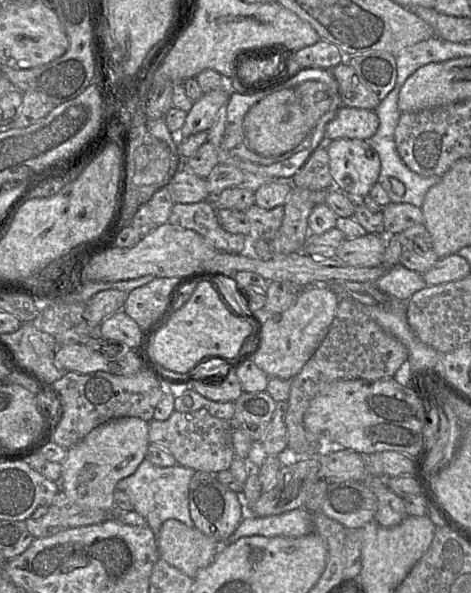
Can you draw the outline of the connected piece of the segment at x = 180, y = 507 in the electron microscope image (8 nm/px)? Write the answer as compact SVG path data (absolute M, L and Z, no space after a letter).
M145 458L132 475L118 481L116 489L129 496L133 510L146 520L157 541L160 528L168 519L176 519L188 527L194 527L189 511L189 485L195 472L179 464L159 467Z

